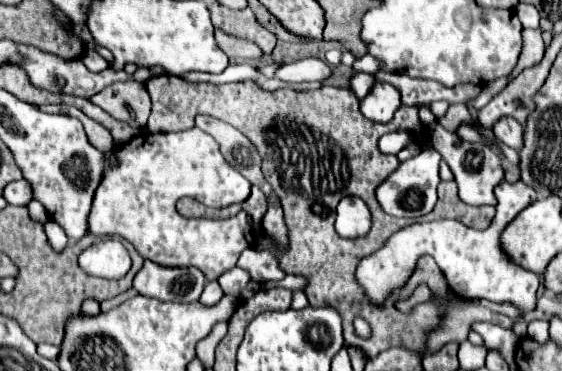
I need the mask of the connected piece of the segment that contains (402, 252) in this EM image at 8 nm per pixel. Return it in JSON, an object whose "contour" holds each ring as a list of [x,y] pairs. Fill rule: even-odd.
{"contour":[[[502,181],[496,185],[494,193],[498,199],[498,205],[495,206],[496,214],[490,227],[484,231],[470,229],[460,221],[452,221],[452,219],[442,219],[432,223],[414,223],[396,231],[385,242],[382,249],[364,257],[356,267],[356,281],[362,287],[368,301],[374,307],[384,309],[392,293],[396,289],[402,289],[408,283],[408,279],[412,277],[418,265],[418,259],[423,255],[431,255],[436,259],[438,267],[442,269],[452,295],[468,301],[488,299],[492,303],[510,303],[524,313],[534,311],[540,277],[510,263],[500,251],[498,237],[500,237],[500,231],[506,227],[506,223],[510,223],[510,219],[516,217],[516,213],[520,213],[532,201],[536,201],[536,191],[522,181],[518,183]]]}

